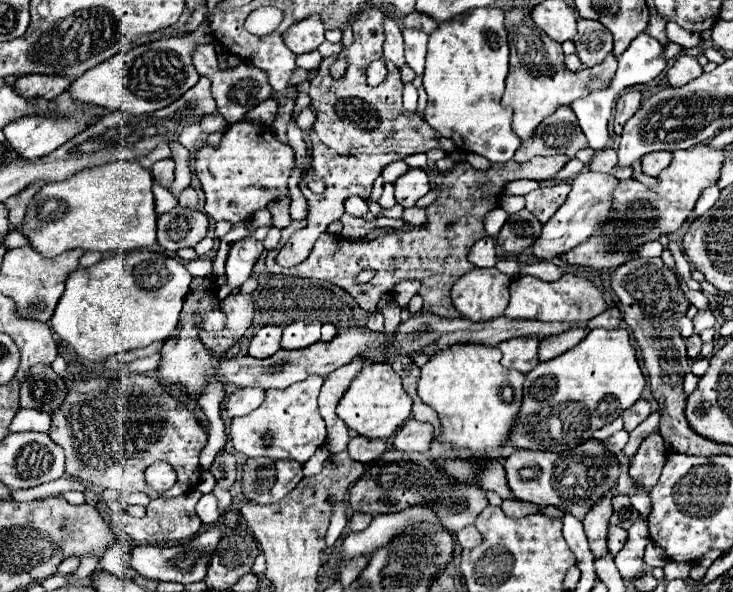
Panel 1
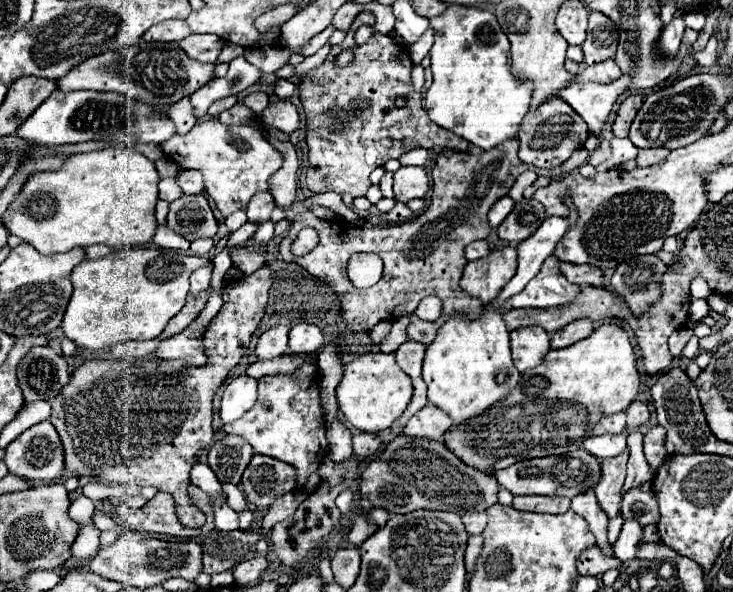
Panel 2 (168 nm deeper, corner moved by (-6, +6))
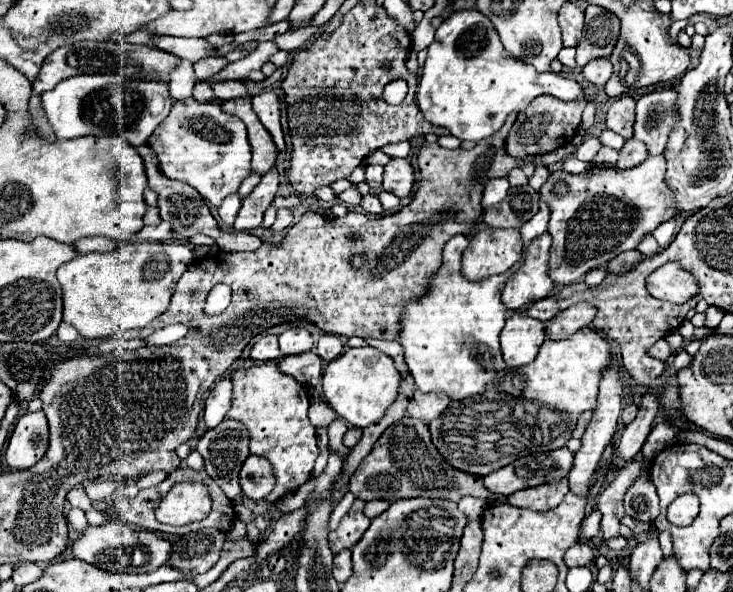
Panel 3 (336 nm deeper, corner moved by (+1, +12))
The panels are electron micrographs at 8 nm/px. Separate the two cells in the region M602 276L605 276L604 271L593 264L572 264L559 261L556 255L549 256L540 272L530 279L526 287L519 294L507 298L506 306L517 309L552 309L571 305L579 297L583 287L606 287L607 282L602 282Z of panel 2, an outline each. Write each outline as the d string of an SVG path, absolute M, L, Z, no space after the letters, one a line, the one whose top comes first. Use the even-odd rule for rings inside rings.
M556 255L549 256L526 287L507 298L506 306L517 309L552 309L571 305L581 292L581 286L568 282L560 273Z
M557 261L559 271L565 276L568 282L581 286L606 287L607 282L602 282L602 276L605 273L601 268L593 264L572 264L569 262Z

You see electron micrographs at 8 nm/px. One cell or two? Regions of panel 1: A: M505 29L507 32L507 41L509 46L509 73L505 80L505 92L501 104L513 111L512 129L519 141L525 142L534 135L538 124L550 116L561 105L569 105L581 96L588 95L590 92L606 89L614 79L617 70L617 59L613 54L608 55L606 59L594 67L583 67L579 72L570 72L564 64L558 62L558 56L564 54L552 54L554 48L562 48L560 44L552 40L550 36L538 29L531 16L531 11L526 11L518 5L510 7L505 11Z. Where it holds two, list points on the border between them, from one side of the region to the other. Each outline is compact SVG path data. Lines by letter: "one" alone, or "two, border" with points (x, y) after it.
A: one

